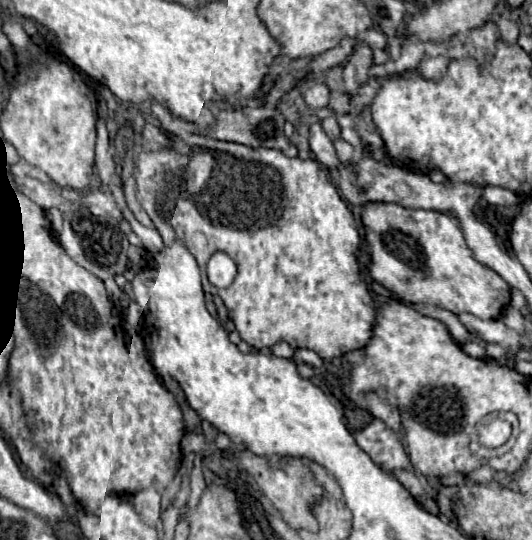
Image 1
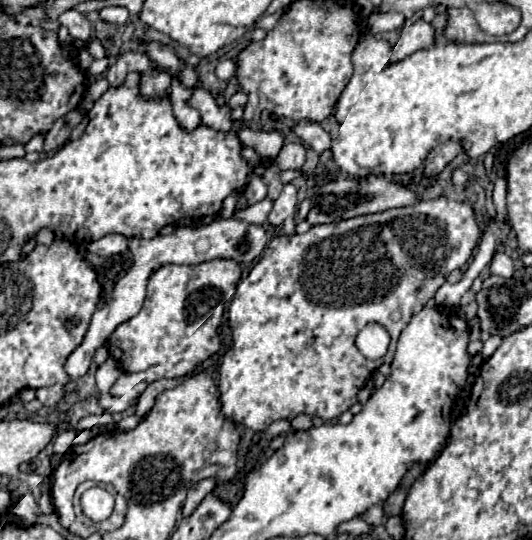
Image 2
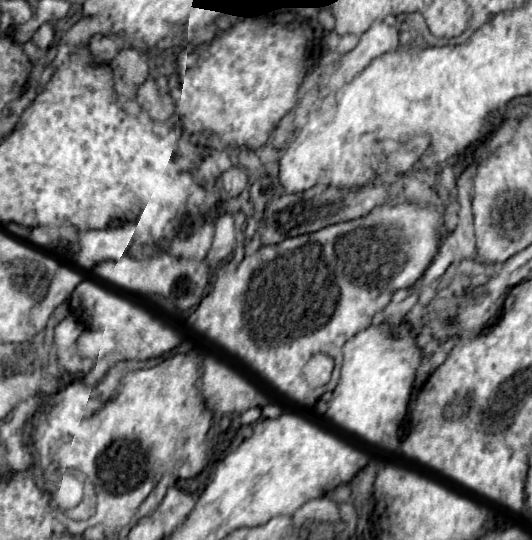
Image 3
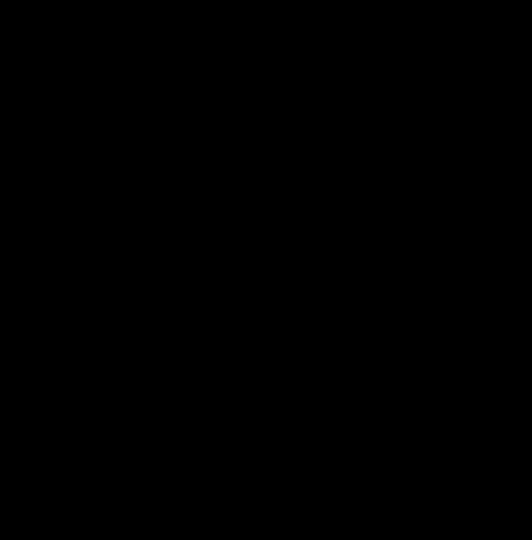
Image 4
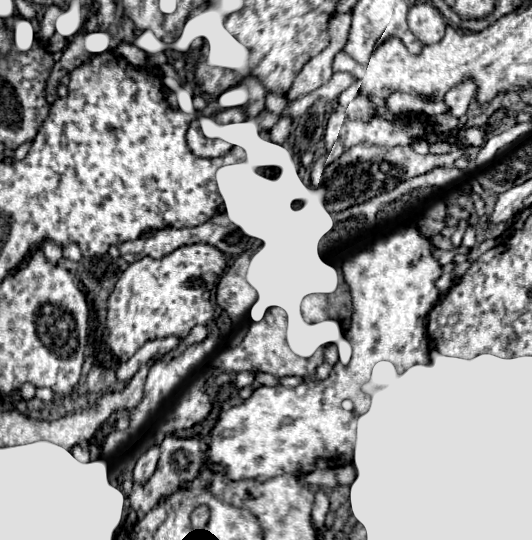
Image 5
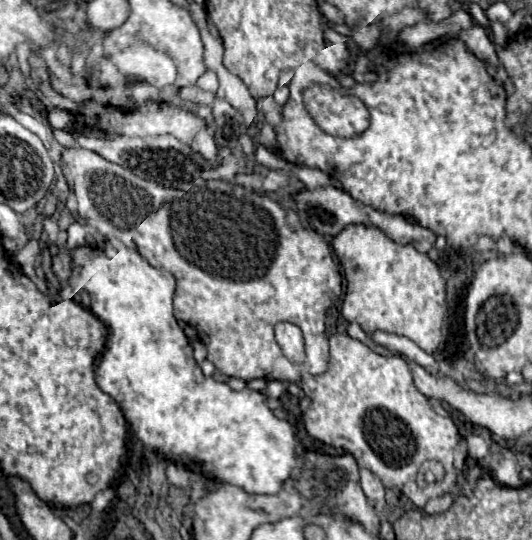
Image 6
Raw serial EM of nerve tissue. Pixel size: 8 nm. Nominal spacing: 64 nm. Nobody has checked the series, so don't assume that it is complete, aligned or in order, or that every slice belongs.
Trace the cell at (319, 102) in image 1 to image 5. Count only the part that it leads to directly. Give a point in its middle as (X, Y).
(281, 129)

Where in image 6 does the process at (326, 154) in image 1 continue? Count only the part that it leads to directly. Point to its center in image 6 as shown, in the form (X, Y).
(266, 182)

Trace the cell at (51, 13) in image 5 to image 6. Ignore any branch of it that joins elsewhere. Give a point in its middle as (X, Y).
(499, 11)

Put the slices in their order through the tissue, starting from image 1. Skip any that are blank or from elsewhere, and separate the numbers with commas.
1, 2, 3, 5, 6

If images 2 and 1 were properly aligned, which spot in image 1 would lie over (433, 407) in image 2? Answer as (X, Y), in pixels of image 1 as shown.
(161, 327)

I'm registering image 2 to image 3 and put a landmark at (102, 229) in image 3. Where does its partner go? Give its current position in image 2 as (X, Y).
(156, 238)

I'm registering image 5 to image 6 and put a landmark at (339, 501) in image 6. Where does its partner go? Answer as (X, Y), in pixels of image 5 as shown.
(175, 482)

